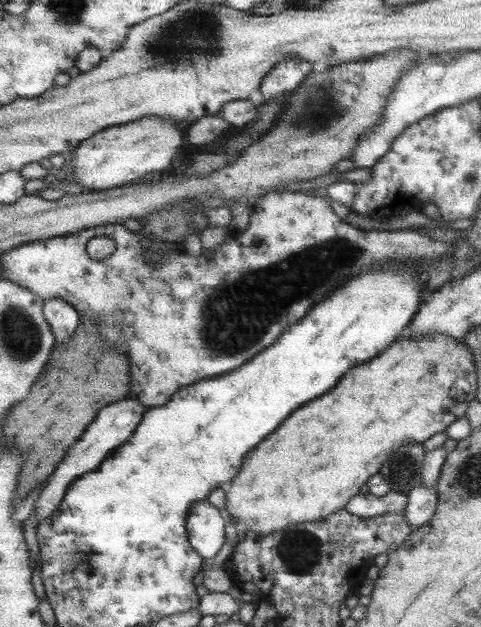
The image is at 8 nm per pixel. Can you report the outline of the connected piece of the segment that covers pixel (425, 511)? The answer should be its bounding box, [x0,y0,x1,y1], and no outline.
[404,486,437,527]

